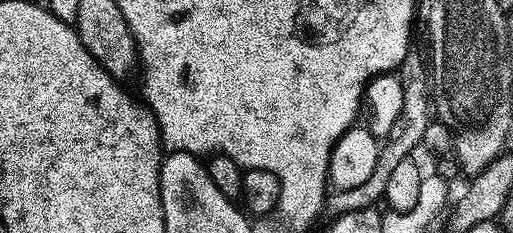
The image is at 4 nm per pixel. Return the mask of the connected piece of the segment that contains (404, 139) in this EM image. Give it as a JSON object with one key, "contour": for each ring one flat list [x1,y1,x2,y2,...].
{"contour":[[412,49,407,53,404,60,399,65,397,77,402,85,402,93,404,93,402,110,398,119,391,129,391,135,385,140,380,147,379,158,376,163,376,169,372,172,372,176,366,182,358,187,354,187,348,191,335,192,328,201,329,208,333,208,333,212,350,212,352,210,360,210,375,206,385,196,388,180,397,164,406,158,409,158,417,146,420,147,423,142,425,131,431,122,430,107,428,105,428,69,424,67,422,55,417,49]]}

